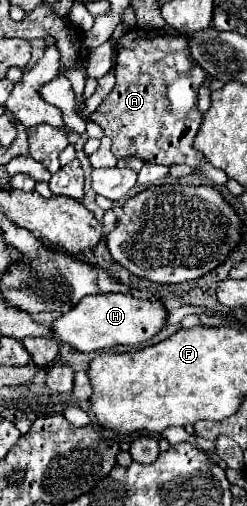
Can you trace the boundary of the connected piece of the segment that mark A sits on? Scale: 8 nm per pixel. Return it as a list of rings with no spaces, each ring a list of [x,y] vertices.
[[[131,27],[119,39],[119,69],[115,69],[115,77],[117,77],[117,83],[115,83],[113,91],[91,115],[91,119],[103,127],[105,135],[113,139],[113,153],[119,159],[133,155],[143,161],[151,161],[151,163],[159,163],[159,165],[167,165],[167,167],[177,165],[177,163],[197,167],[203,161],[203,155],[193,147],[193,139],[199,131],[199,123],[201,123],[203,115],[197,109],[197,105],[191,105],[191,107],[173,105],[167,97],[169,95],[167,87],[179,79],[187,79],[191,83],[193,91],[197,91],[201,87],[201,83],[207,79],[207,75],[203,75],[201,67],[195,63],[195,59],[189,53],[189,35],[183,35],[177,31],[161,31],[155,35],[153,29]]]

